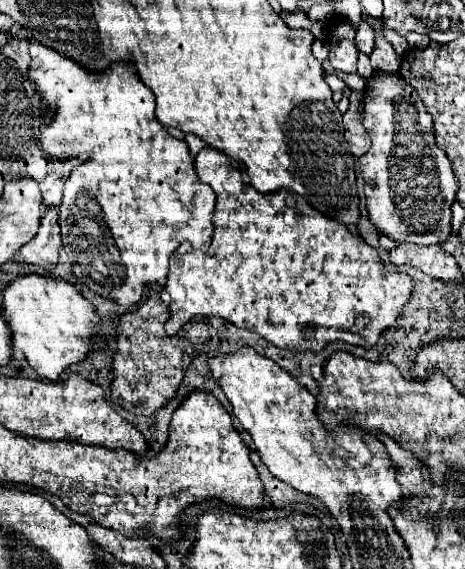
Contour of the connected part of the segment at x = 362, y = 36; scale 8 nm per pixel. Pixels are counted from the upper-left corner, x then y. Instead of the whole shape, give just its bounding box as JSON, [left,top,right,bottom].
[355,22,375,54]

